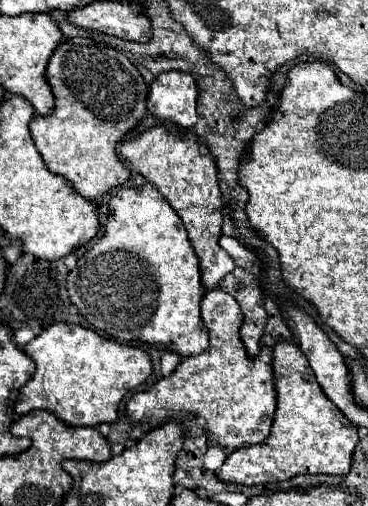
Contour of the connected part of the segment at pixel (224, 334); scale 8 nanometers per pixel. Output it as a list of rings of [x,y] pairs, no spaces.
[[[221,289],[207,291],[203,301],[201,301],[201,319],[205,327],[209,329],[209,341],[211,345],[207,347],[205,353],[199,353],[195,357],[183,359],[177,369],[169,375],[151,385],[147,391],[135,393],[127,401],[127,417],[133,423],[161,423],[169,417],[177,415],[195,415],[203,417],[207,421],[205,425],[205,435],[207,435],[207,445],[209,447],[223,447],[227,453],[233,453],[241,447],[247,445],[257,445],[261,443],[269,433],[271,433],[271,423],[275,415],[275,387],[273,387],[273,369],[271,369],[271,349],[261,347],[257,357],[249,357],[241,339],[239,339],[239,327],[241,327],[241,309],[237,301],[227,295]]]

